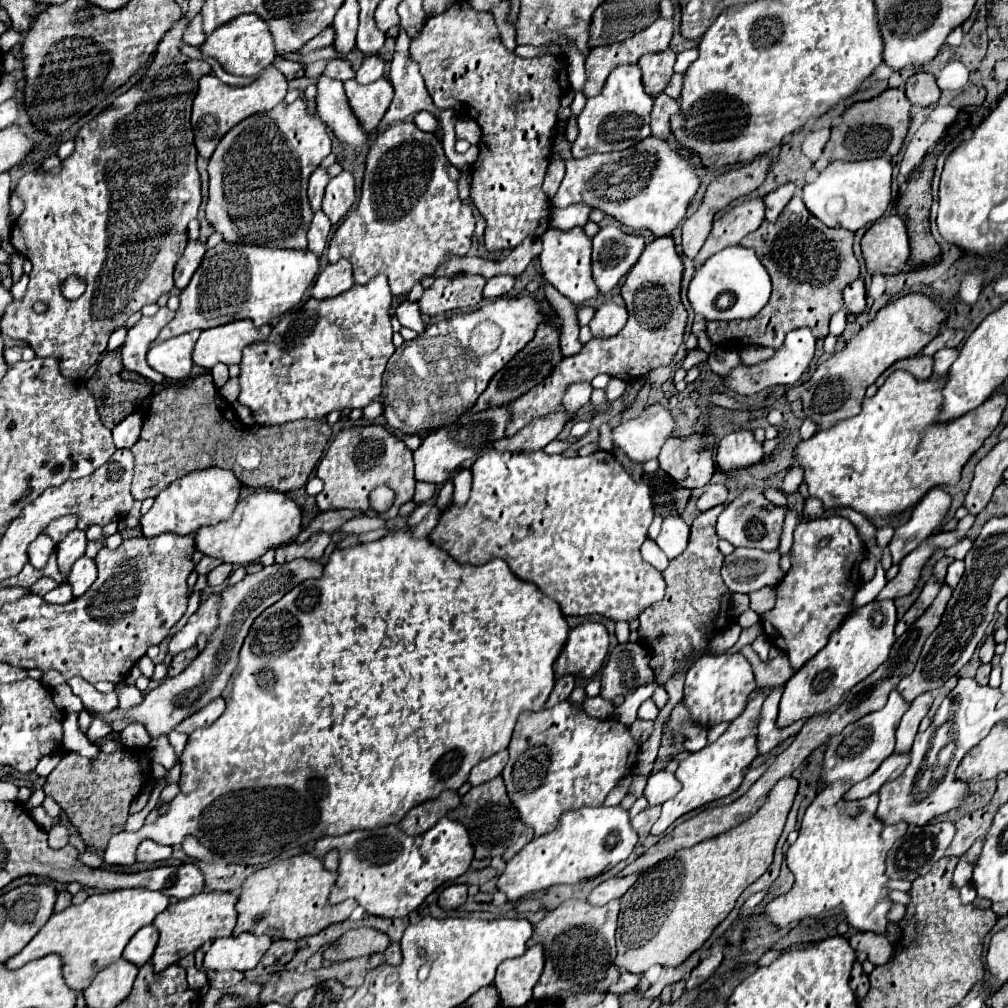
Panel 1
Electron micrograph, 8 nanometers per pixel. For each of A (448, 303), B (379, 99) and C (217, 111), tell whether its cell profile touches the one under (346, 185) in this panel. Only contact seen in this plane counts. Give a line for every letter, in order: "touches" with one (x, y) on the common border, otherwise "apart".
A: apart
B: apart
C: apart

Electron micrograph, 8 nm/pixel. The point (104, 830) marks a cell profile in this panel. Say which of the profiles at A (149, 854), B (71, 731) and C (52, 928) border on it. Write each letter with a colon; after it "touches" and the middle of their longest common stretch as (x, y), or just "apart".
A: apart
B: touches (83, 755)
C: apart

